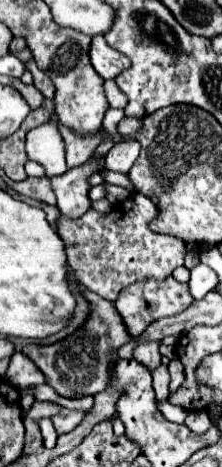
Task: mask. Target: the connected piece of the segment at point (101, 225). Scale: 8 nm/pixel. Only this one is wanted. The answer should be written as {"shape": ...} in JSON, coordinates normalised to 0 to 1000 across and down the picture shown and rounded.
{"shape":[[[590,415],[554,437],[509,441],[491,458],[446,458],[419,445],[401,445],[347,471],[293,467],[275,458],[257,471],[257,497],[302,522],[311,570],[329,578],[338,604],[374,608],[455,638],[518,647],[536,625],[590,604],[671,591],[707,600],[770,591],[797,570],[824,570],[833,531],[779,505],[680,501],[671,475],[698,463],[698,437],[644,415]]]}

